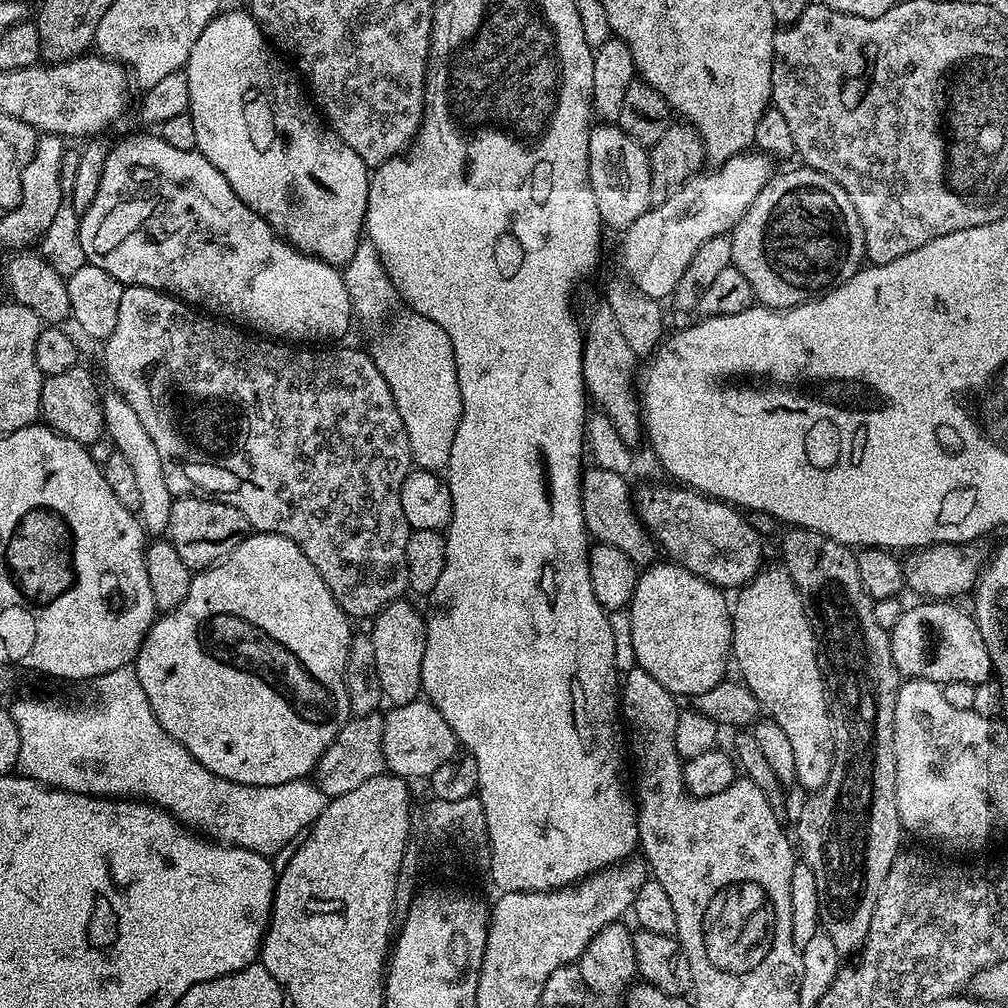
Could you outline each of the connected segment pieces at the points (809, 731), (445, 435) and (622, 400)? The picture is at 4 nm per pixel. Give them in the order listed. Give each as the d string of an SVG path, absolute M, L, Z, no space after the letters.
M769 567L762 570L755 578L739 589L740 605L734 608L734 627L732 630L732 656L740 663L740 676L744 679L744 684L751 695L756 696L760 700L761 705L766 707L766 712L771 719L776 721L778 726L782 726L782 730L786 730L786 738L790 738L790 747L794 749L794 768L796 770L795 783L801 784L802 787L808 788L809 793L814 793L821 788L830 778L830 770L832 769L832 757L836 755L836 739L832 737L832 710L830 707L830 697L826 687L826 676L822 671L822 656L818 651L818 641L816 632L812 629L812 621L808 615L806 601L800 596L796 583L792 581L792 576L783 567Z
M412 314L409 317L405 324L396 328L400 344L380 344L376 349L371 349L370 355L382 378L386 378L390 394L394 394L396 409L398 414L402 414L402 422L410 438L415 467L420 470L444 470L450 462L450 450L454 446L454 438L458 434L459 422L464 414L462 390L458 386L458 370L454 362L454 346L442 326L430 322L425 316Z
M606 302L588 316L588 324L583 325L584 338L584 387L593 401L600 403L599 411L608 416L621 438L629 446L636 446L642 440L642 404L638 399L638 376L636 380L636 364L638 358L634 350L630 350L630 342L626 342L610 306Z

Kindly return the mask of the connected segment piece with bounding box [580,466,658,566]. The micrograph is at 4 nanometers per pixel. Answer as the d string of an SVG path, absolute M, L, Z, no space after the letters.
M589 467L580 481L582 514L588 527L589 537L593 541L618 546L618 550L622 550L622 554L626 554L626 558L630 558L637 566L648 566L657 559L658 545L640 520L633 493L632 496L628 493L626 483L628 482L625 477L611 470Z

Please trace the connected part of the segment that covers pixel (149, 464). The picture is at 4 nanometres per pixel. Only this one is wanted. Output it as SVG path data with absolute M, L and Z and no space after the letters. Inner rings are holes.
M115 390L103 393L104 430L107 439L112 439L112 448L126 458L126 462L134 469L136 484L141 494L142 502L138 509L138 519L148 534L167 533L172 509L173 494L170 486L166 486L166 474L162 474L162 458L158 458L158 450L154 446L154 438L146 434L146 426L138 419L138 414L130 410L130 404L124 396Z

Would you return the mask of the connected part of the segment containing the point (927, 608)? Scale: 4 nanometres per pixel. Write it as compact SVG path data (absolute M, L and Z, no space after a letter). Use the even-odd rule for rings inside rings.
M916 602L912 609L901 611L896 625L890 630L892 660L896 670L904 678L923 678L936 681L943 686L952 680L964 680L968 684L985 684L993 675L992 659L986 650L986 642L982 642L980 627L975 619L968 616L952 602Z

